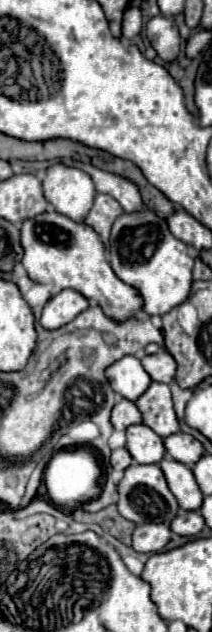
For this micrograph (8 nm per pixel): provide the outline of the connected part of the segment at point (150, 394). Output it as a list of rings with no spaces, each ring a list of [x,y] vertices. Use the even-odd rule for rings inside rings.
[[[152,381],[146,393],[136,399],[136,407],[142,413],[144,425],[152,427],[160,437],[168,437],[178,431],[178,419],[172,409],[170,385]]]

